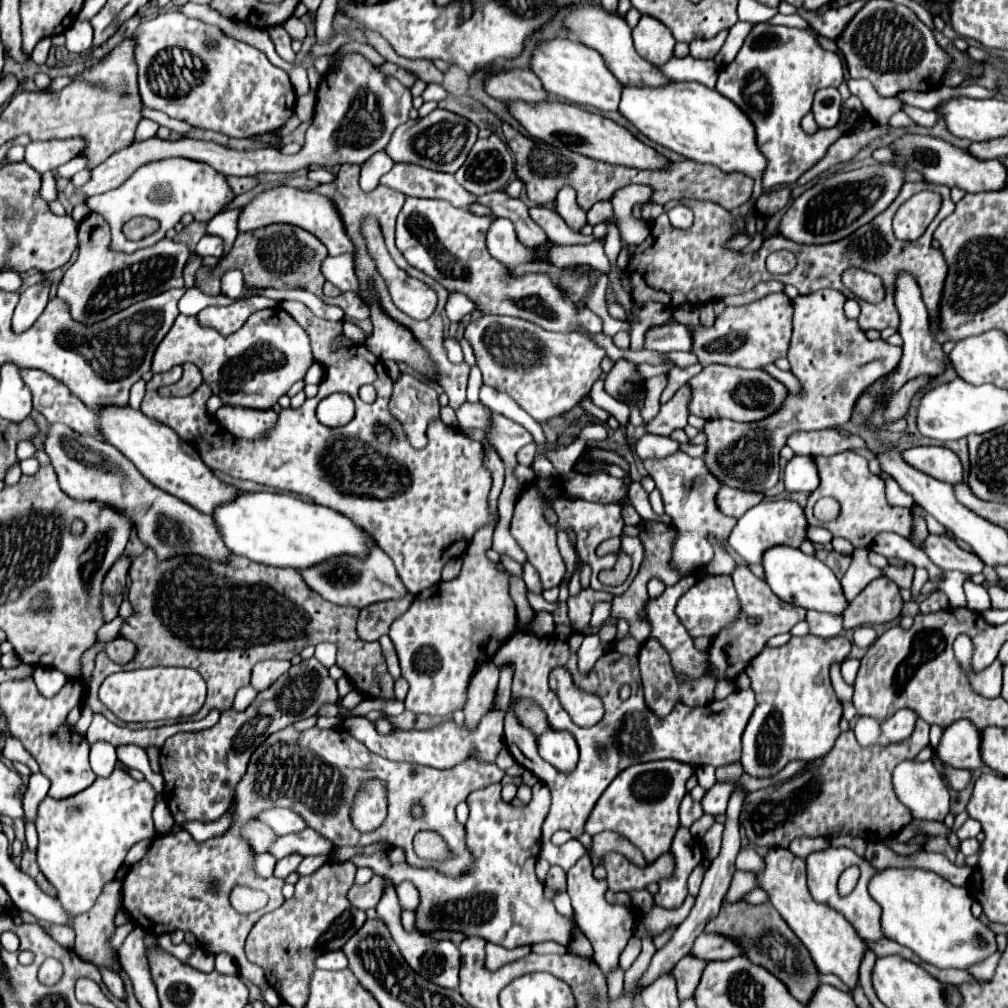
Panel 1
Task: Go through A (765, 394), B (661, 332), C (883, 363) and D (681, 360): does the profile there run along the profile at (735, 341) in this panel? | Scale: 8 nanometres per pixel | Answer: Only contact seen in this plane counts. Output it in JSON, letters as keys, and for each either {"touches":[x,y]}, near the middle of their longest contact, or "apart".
{"A":{"touches":[732,366]},"B":{"touches":[691,332]},"C":{"touches":[792,328]},"D":{"touches":[695,355]}}

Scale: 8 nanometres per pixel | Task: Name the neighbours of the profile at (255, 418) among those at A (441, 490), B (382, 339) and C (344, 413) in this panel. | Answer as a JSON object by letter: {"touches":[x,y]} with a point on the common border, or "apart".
{"A":{"touches":[242,436]},"B":"apart","C":"apart"}

